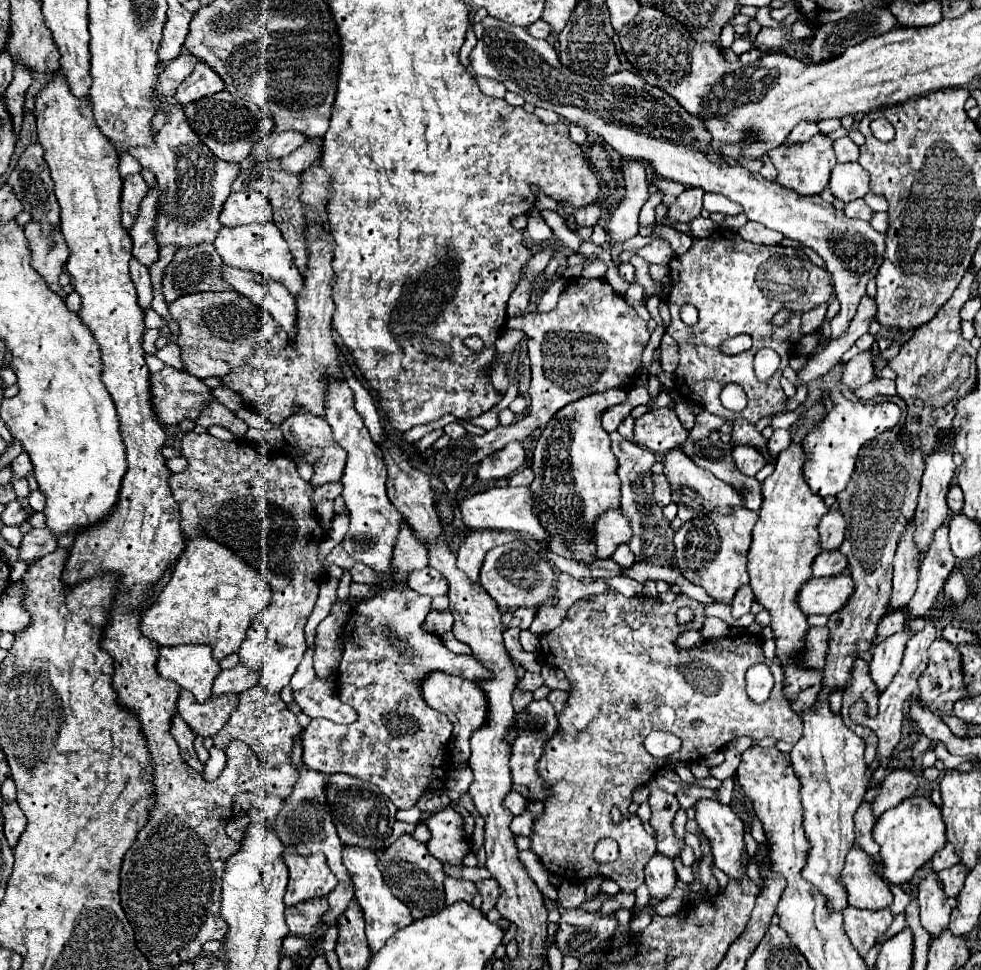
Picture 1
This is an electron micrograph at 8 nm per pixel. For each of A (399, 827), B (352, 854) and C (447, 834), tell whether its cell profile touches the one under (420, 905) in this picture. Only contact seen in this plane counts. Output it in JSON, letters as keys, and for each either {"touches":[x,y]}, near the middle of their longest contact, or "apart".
{"A":{"touches":[398,838]},"B":{"touches":[392,891]},"C":{"touches":[433,855]}}

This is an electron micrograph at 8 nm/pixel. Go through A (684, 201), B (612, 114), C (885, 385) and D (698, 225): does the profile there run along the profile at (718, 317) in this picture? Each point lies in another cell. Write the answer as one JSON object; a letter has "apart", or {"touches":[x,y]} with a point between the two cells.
{"A":{"touches":[679,221]},"B":{"touches":[831,280]},"C":"apart","D":{"touches":[698,236]}}

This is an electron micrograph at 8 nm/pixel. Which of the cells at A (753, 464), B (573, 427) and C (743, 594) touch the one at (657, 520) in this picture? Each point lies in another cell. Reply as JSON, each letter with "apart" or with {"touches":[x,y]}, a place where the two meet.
{"A":"apart","B":{"touches":[616,468]},"C":"apart"}

